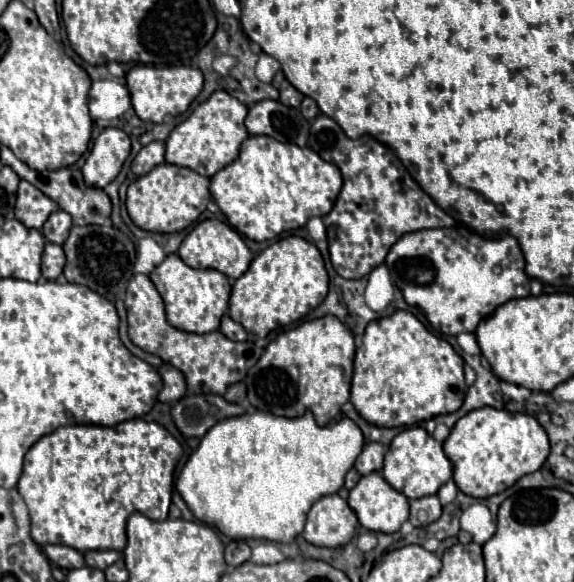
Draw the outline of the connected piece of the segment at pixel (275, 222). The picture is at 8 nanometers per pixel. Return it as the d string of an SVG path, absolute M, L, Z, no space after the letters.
M249 137L243 141L239 157L211 177L211 195L237 233L253 241L269 241L285 231L303 227L311 217L327 215L333 209L341 183L339 167L323 161L313 149L297 147L295 143L281 143L273 137Z

